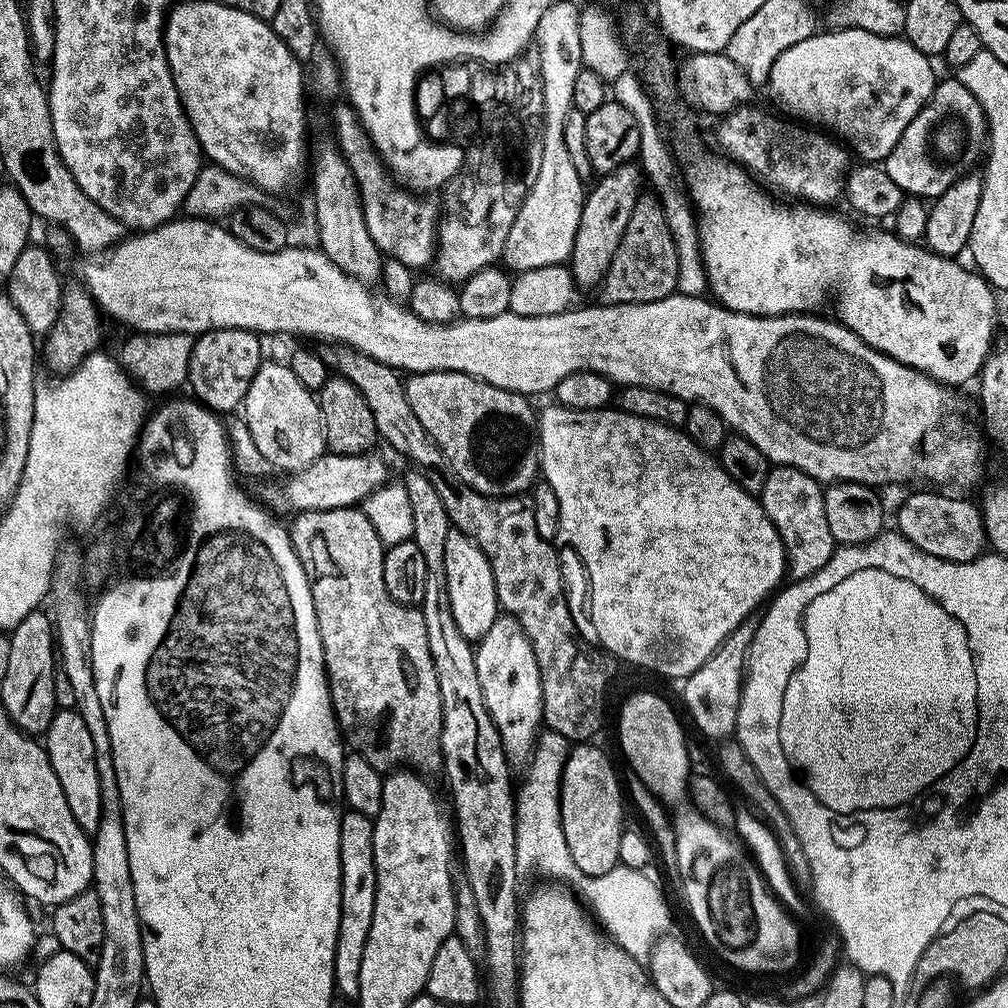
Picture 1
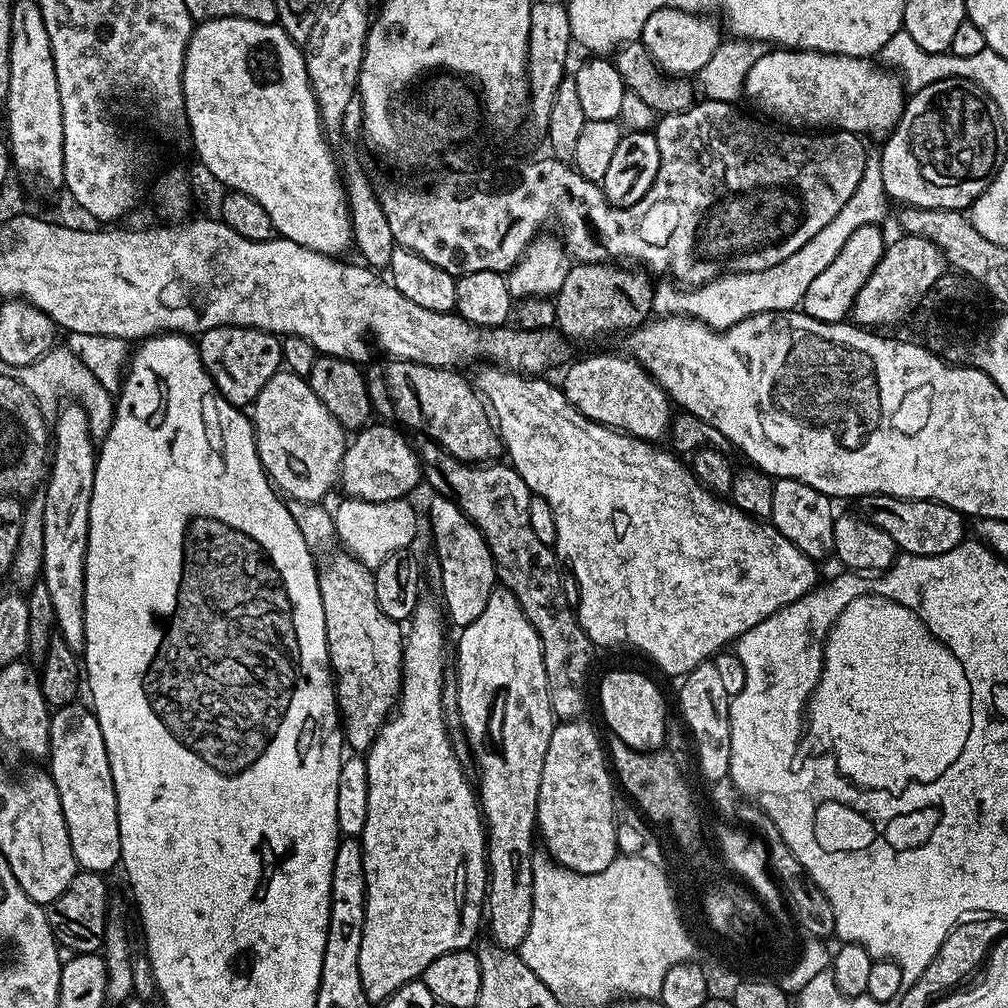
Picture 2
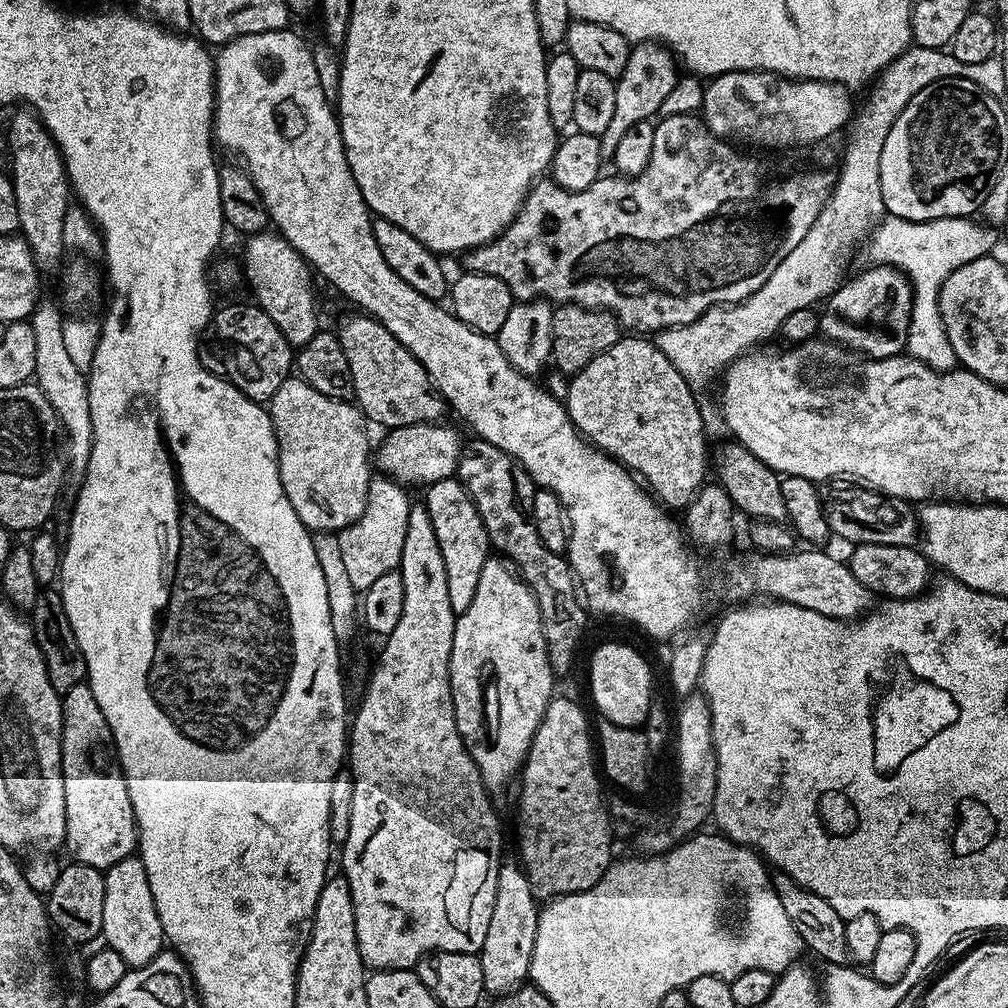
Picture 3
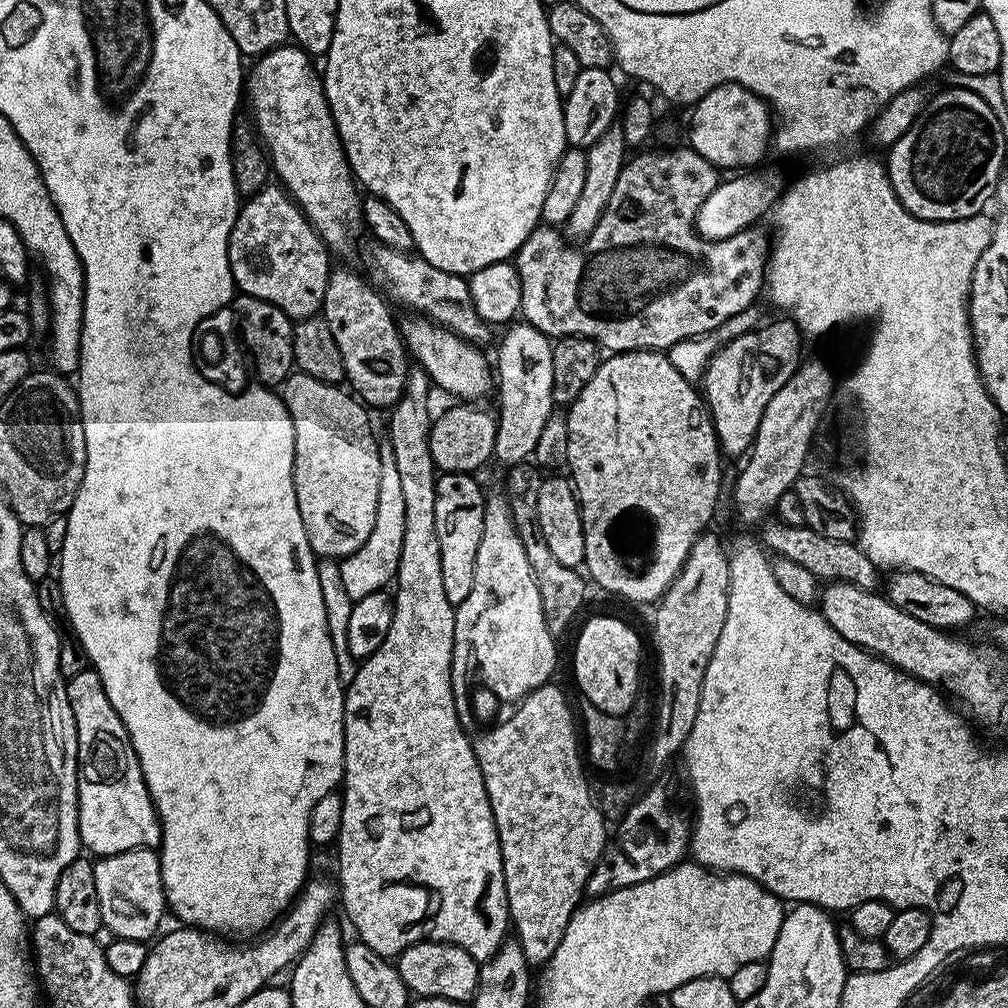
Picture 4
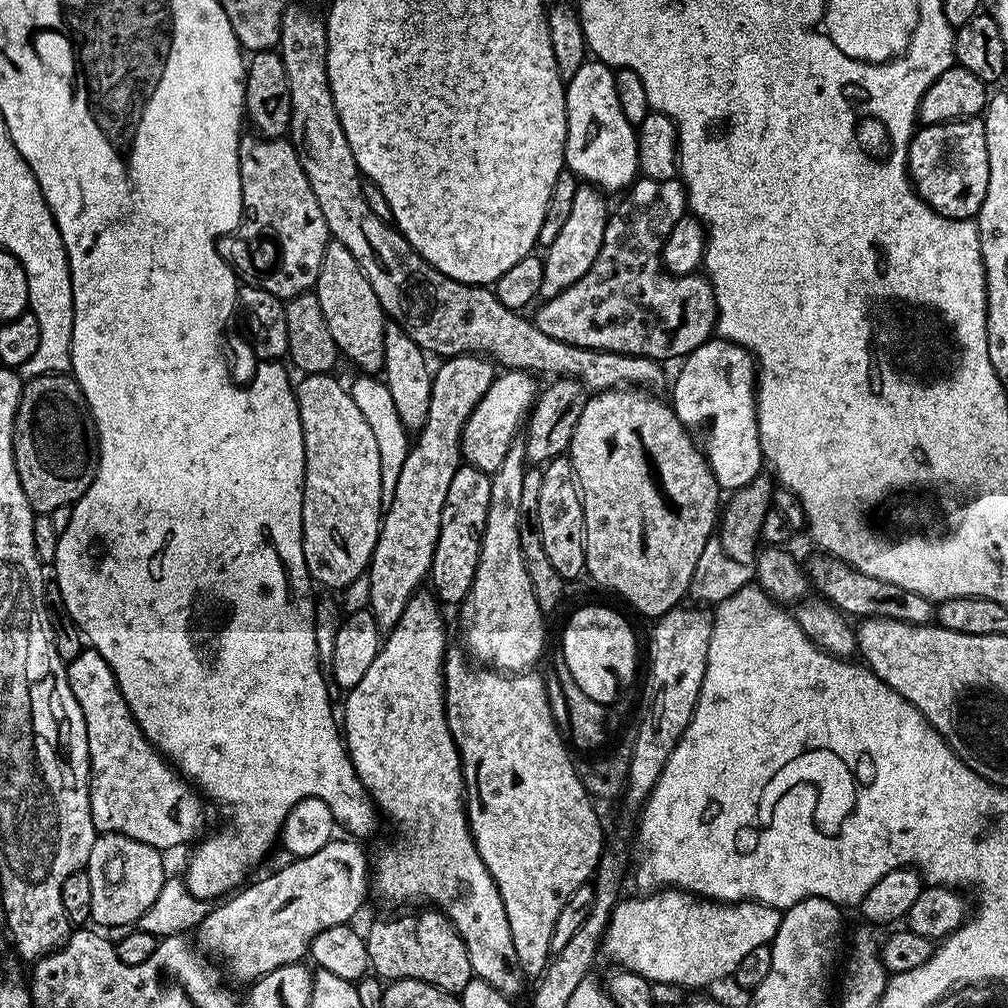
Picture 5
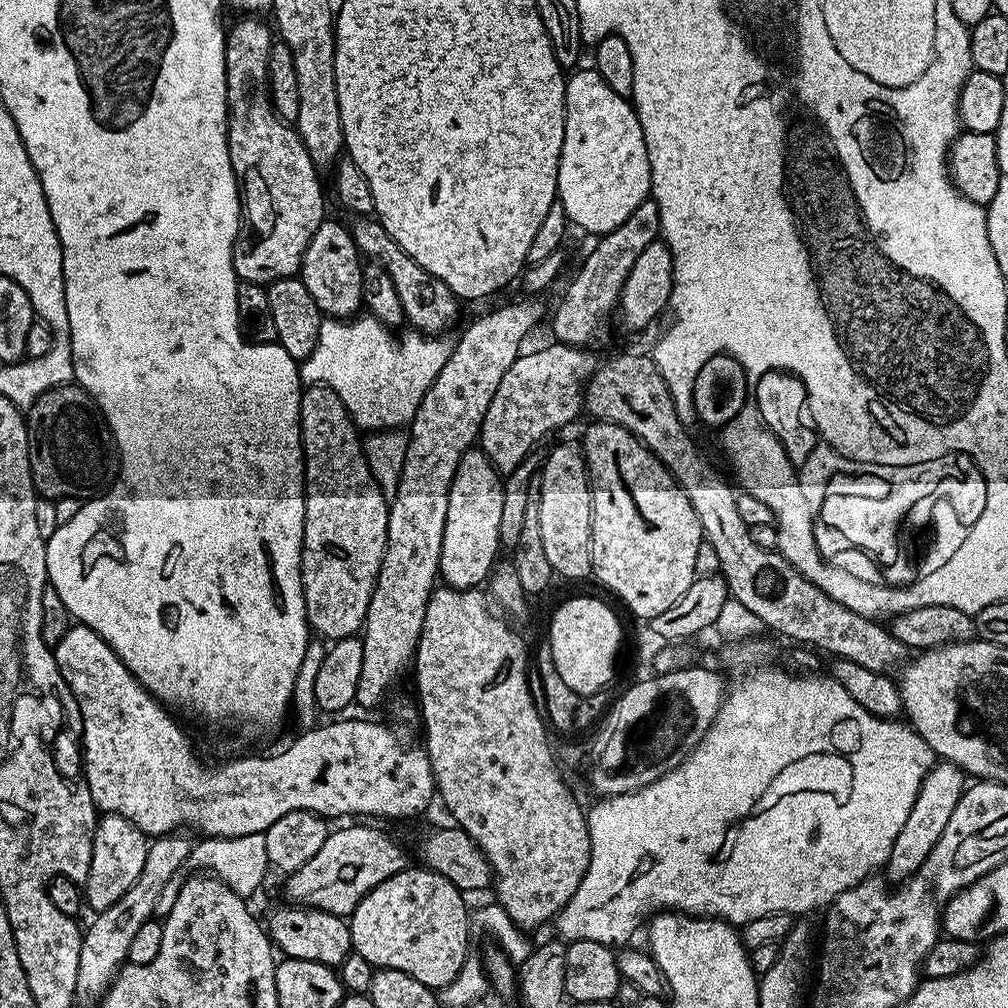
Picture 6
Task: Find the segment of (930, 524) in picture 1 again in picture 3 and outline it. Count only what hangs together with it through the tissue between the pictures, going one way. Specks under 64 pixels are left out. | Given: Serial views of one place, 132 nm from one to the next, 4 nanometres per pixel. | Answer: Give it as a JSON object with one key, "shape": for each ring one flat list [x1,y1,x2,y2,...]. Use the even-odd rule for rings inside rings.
{"shape":[[852,482,845,483,843,486,845,488,832,488,836,486,828,486,822,492,826,526,833,537,841,536,842,539,849,540,849,545,852,546,857,544,912,546,917,543,918,528,914,523,914,508,909,501,897,500,895,496,885,496,882,492,875,491,867,486,857,486]]}

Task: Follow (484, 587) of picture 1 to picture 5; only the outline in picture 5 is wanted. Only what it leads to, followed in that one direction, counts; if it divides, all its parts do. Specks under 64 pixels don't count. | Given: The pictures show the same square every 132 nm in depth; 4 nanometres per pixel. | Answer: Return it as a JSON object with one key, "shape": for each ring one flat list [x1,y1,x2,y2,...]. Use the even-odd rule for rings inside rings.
{"shape":[[461,463,459,470,450,481,450,491,446,493,446,506,442,510,442,522,438,542,432,559,430,573,431,591,441,605,463,605,468,596,470,586,474,582,474,574,478,570,480,543,486,526,486,510,490,506,491,475,471,464]]}

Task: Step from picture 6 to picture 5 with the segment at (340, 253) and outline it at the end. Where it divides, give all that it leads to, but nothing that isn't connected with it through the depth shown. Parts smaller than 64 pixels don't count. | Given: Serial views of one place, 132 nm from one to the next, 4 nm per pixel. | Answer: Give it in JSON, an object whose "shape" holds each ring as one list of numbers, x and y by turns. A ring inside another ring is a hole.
{"shape":[[329,239,324,248,322,270,318,274,314,291,318,303,322,305,326,326,330,326,330,334,334,334,336,349,341,357,357,364,361,373,383,373,386,315,373,287,367,281,366,274,363,273,362,266,342,242]]}

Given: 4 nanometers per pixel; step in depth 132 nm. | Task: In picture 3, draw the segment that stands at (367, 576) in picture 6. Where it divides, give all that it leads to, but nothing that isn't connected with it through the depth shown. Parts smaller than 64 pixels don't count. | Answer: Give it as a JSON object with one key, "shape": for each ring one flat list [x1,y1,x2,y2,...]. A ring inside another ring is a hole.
{"shape":[[289,375,287,380,274,390,270,401,272,425,276,431,276,441,280,451,280,481,290,506,298,514,300,521,309,532,328,531,338,533,355,523,367,506,370,472,370,448,368,452,368,428,366,417,355,403,347,399,330,398,314,386,310,386,299,375]]}

